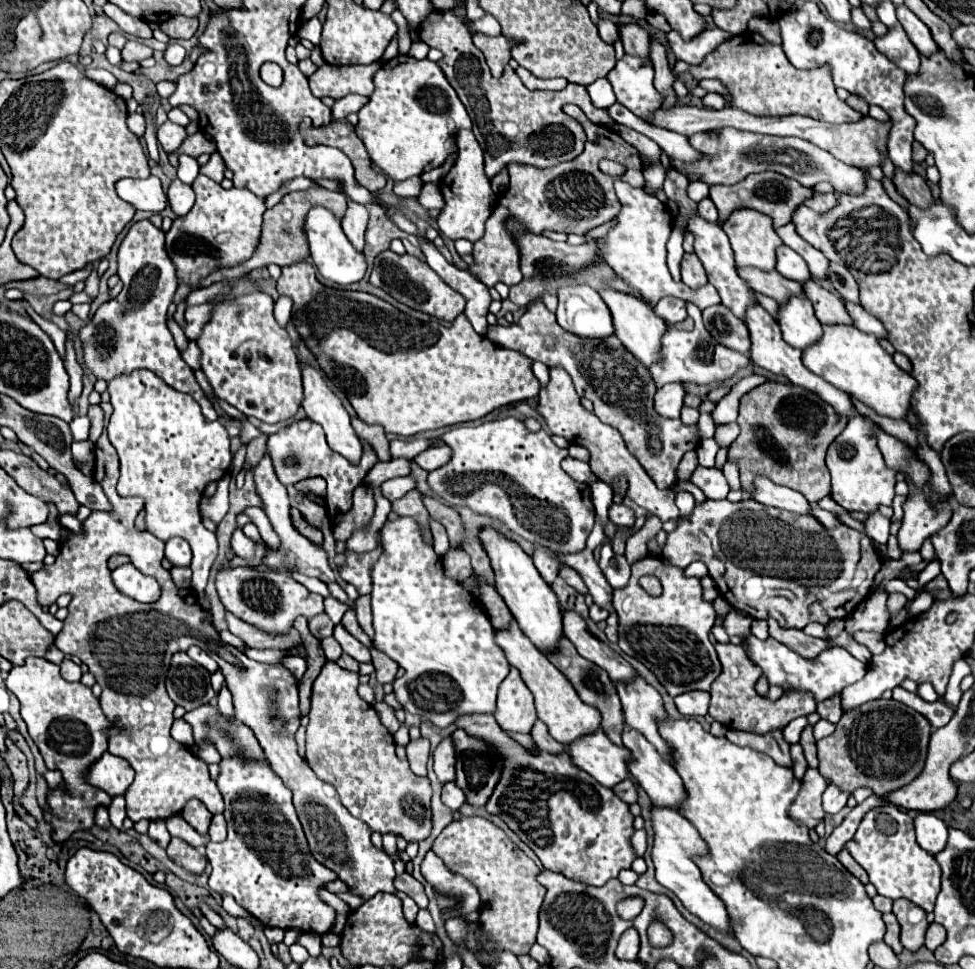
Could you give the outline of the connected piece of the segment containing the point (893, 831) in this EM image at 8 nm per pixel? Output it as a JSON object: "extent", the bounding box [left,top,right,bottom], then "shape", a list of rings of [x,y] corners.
{"extent":[845,805,941,913],"shape":[[[879,805],[871,809],[863,817],[855,837],[845,845],[845,849],[867,871],[869,883],[875,885],[877,895],[889,899],[905,897],[927,913],[933,911],[941,889],[941,869],[935,857],[923,853],[923,849],[917,845],[913,819],[905,811],[895,805]]]}

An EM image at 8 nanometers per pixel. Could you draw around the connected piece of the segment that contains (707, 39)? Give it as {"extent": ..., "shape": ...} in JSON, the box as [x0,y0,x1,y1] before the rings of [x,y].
{"extent":[667,25,729,65],"shape":[[[709,25],[709,29],[703,29],[691,41],[681,39],[677,31],[669,31],[667,39],[669,39],[669,47],[677,55],[677,59],[681,59],[689,65],[697,65],[703,61],[703,57],[707,53],[711,53],[711,49],[715,49],[715,45],[721,45],[725,39],[729,39],[729,33],[721,31],[715,25]]]}

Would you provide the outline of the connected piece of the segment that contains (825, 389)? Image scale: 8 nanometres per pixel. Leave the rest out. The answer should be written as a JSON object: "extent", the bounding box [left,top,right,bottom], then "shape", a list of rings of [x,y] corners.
{"extent":[743,305,859,419],"shape":[[[749,305],[747,311],[745,311],[743,323],[745,323],[747,329],[749,329],[749,337],[751,337],[749,357],[751,357],[751,361],[753,361],[755,365],[759,365],[759,367],[763,367],[763,369],[767,369],[767,371],[771,371],[771,373],[775,373],[775,375],[785,375],[793,385],[799,385],[799,387],[805,387],[805,389],[811,389],[811,391],[819,393],[819,397],[823,397],[823,401],[827,401],[841,417],[849,417],[849,419],[851,419],[851,417],[859,415],[857,409],[851,405],[847,393],[835,389],[831,383],[823,381],[821,377],[815,377],[815,373],[811,373],[811,371],[803,365],[803,361],[801,361],[801,351],[795,349],[795,347],[791,347],[791,345],[787,345],[787,343],[783,341],[783,337],[781,337],[781,333],[779,333],[777,321],[775,321],[761,305]]]}

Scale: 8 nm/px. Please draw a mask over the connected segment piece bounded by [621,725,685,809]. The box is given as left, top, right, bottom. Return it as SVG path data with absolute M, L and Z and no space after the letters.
M629 725L623 727L623 733L621 733L621 739L623 739L623 747L627 747L631 751L631 761L627 763L627 769L631 773L631 777L635 781L639 781L639 785L645 789L645 793L649 795L649 799L655 803L655 805L671 805L673 809L679 807L679 801L683 801L683 783L679 781L675 769L669 765L667 759L663 759L657 749L635 729L631 729Z

